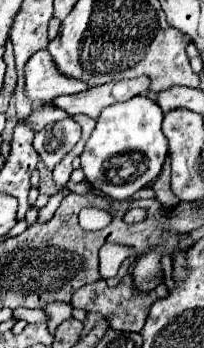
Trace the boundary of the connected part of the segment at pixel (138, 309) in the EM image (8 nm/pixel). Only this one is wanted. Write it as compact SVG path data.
M123 276L121 282L115 286L115 288L109 288L105 284L105 280L99 280L99 282L93 282L93 284L87 284L85 288L79 288L73 298L71 298L71 306L73 308L81 308L81 310L87 310L87 312L99 312L101 316L107 316L111 314L111 328L115 330L123 330L123 332L139 332L145 324L145 318L147 318L147 312L149 312L149 306L151 302L155 302L157 298L165 298L167 296L167 288L165 284L157 286L149 296L145 292L133 292L131 288L131 282L129 282L131 276Z

